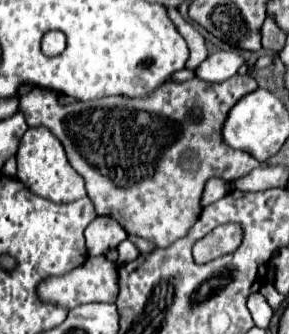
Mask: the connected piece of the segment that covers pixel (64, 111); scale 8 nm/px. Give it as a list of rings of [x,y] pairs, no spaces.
[[[235,75],[223,83],[205,83],[197,79],[185,83],[167,81],[147,97],[111,95],[59,105],[55,91],[33,87],[19,97],[19,111],[25,115],[29,127],[43,125],[63,143],[71,167],[85,179],[87,195],[93,201],[97,215],[113,217],[129,235],[145,237],[157,247],[169,247],[175,239],[185,237],[199,219],[199,201],[207,179],[221,177],[225,181],[235,181],[261,167],[255,157],[223,145],[219,137],[229,109],[255,89],[257,81],[251,75]]]

